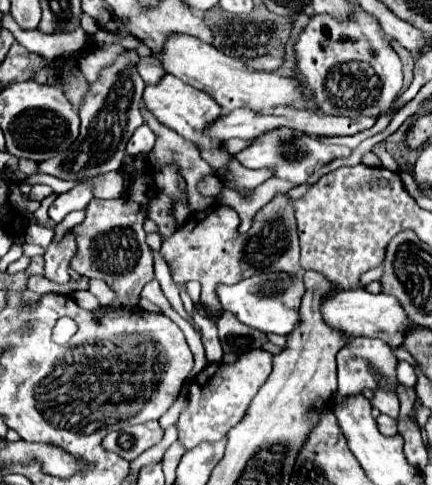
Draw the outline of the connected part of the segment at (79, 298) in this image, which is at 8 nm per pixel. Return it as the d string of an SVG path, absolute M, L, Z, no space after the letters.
M75 291L75 293L73 293L73 299L75 299L75 303L77 303L79 307L91 309L91 311L99 305L97 297L95 297L91 291Z

